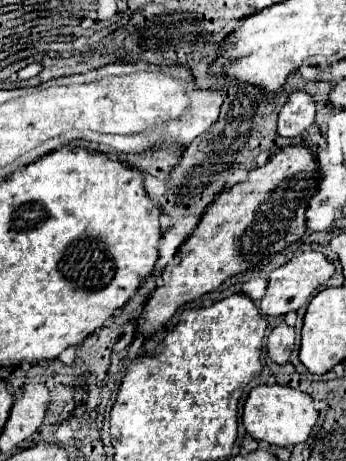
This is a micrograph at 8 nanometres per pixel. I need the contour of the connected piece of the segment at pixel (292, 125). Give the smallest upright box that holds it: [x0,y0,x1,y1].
[279,90,315,138]

